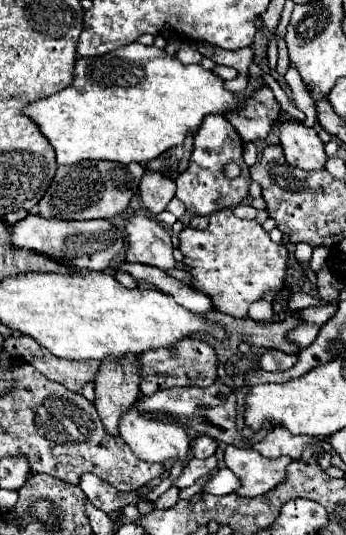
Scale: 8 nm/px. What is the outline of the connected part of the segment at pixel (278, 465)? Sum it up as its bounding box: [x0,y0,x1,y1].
[225,445,291,497]

